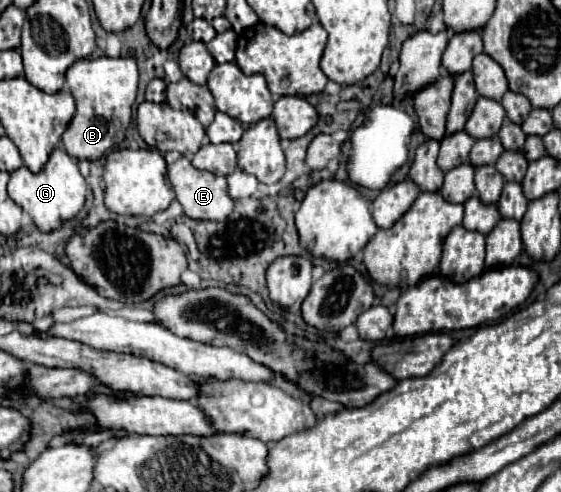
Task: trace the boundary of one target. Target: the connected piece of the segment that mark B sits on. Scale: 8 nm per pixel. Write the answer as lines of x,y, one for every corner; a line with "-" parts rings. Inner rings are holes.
91,57
91,59
79,59
67,69
67,89
73,93
77,111
67,125
61,141
63,149
75,157
75,159
99,159
107,151
115,149
115,145
121,145
125,139
125,129
131,123
133,115
133,103
137,95
137,63
135,59
127,57

